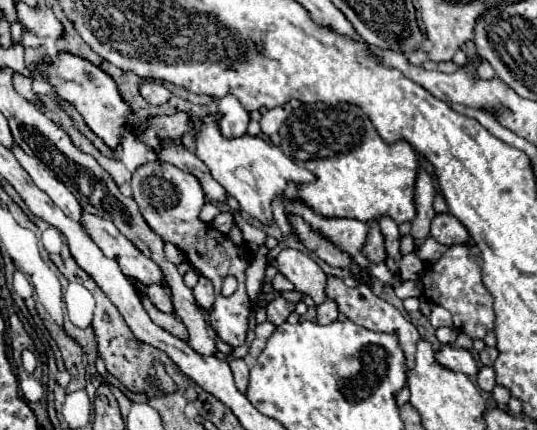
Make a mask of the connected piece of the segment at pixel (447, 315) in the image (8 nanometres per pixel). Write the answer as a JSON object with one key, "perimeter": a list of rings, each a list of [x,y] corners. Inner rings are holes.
{"perimeter":[[[433,306],[431,308],[431,316],[429,316],[433,328],[443,328],[443,326],[449,326],[453,328],[453,320],[451,320],[451,312],[445,310],[443,306]]]}

